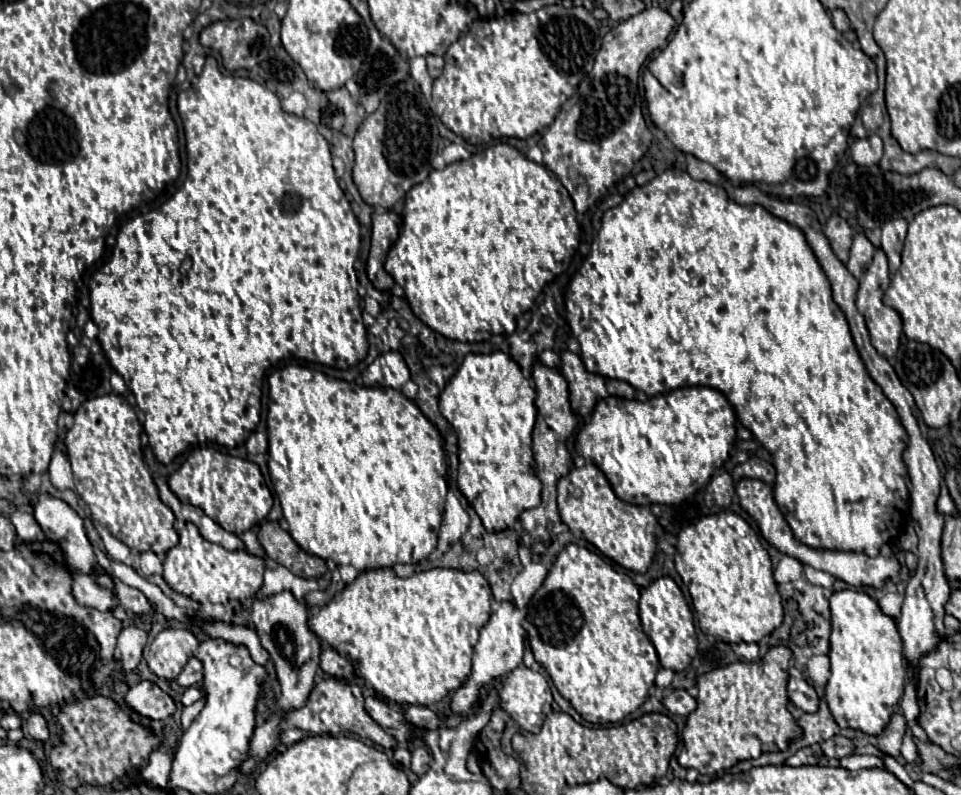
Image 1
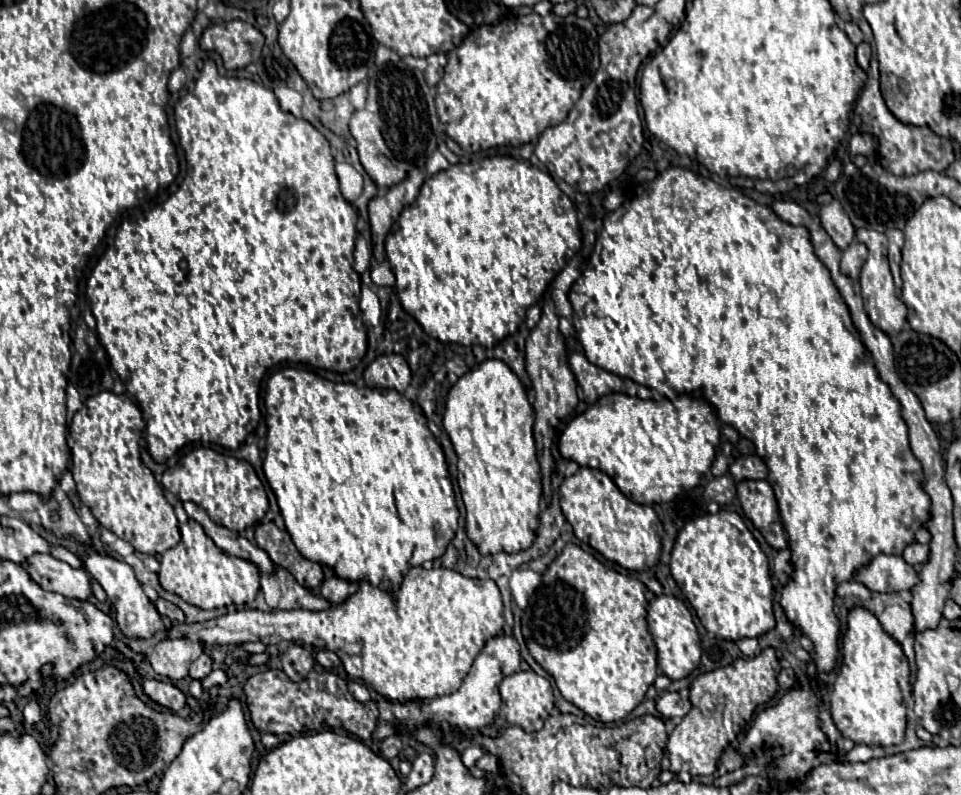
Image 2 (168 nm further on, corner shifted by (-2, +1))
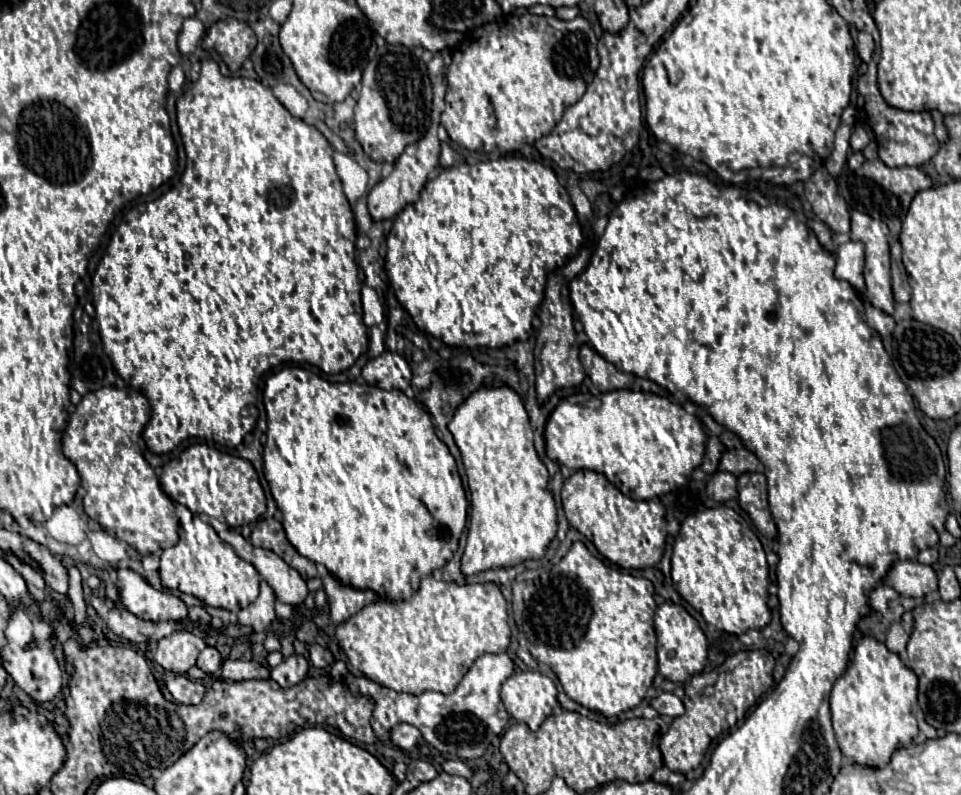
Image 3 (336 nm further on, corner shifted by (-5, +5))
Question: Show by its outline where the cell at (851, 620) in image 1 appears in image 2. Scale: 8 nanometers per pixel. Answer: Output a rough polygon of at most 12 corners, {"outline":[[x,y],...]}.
{"outline":[[850,608],[832,718],[856,744],[904,740],[910,668]]}

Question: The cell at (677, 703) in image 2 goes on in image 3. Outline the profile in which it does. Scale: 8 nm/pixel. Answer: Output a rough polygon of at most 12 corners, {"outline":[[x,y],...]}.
{"outline":[[663,692],[651,700],[661,716],[677,718],[685,712],[681,698]]}

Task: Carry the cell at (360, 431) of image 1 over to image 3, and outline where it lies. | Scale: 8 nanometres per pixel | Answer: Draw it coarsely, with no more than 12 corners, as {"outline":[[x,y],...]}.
{"outline":[[299,366],[263,392],[287,540],[407,600],[467,498],[401,390]]}

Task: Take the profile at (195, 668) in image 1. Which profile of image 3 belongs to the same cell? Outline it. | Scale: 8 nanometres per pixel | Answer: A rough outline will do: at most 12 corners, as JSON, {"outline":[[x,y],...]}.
{"outline":[[213,646],[199,654],[197,666],[205,674],[221,666],[221,654]]}

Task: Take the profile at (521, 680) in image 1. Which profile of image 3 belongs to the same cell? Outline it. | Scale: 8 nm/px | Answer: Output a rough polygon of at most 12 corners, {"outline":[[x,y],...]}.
{"outline":[[515,672],[501,702],[537,730],[559,704],[553,680]]}

